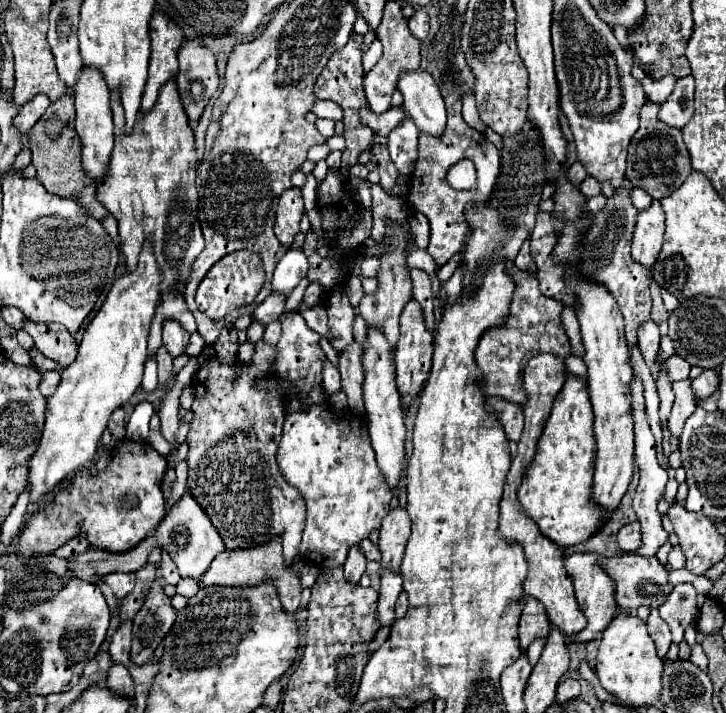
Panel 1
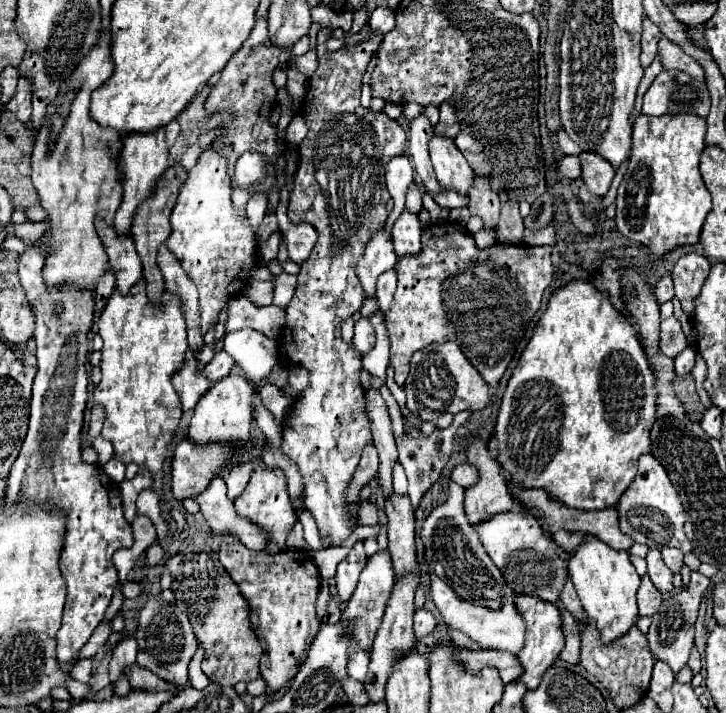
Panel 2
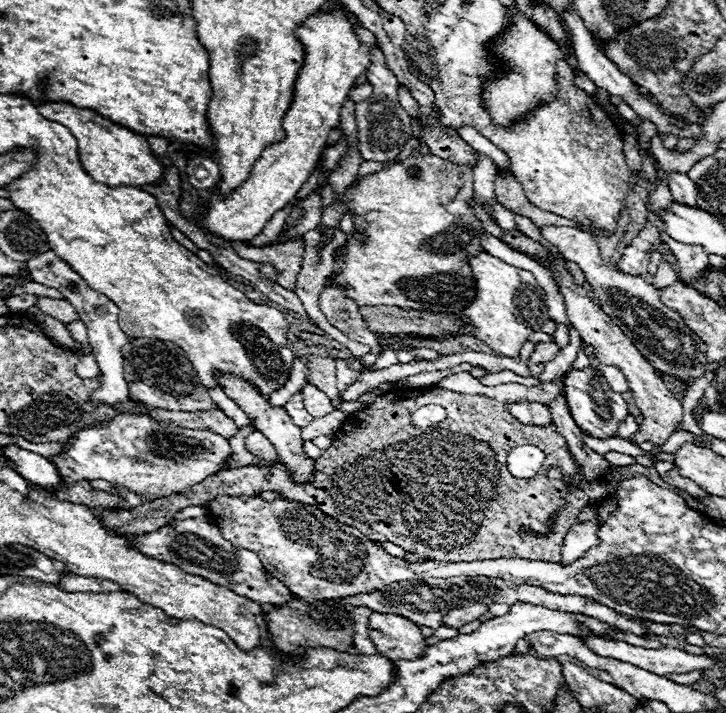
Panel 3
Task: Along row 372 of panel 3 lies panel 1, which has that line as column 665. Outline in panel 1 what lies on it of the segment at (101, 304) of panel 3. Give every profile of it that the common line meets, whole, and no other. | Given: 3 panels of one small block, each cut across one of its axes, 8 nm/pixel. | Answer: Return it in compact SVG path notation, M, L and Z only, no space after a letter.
M684 76L676 82L666 102L660 104L658 118L672 128L682 129L692 116L694 116L694 78Z

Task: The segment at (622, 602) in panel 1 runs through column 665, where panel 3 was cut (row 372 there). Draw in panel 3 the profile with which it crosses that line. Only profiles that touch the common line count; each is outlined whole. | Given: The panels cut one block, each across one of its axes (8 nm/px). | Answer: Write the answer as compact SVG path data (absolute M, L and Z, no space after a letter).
M592 366L584 370L570 370L564 376L564 396L570 406L572 418L576 424L594 438L610 438L618 432L618 424L628 416L628 404L624 402L622 394L614 392L608 386L608 380Z

